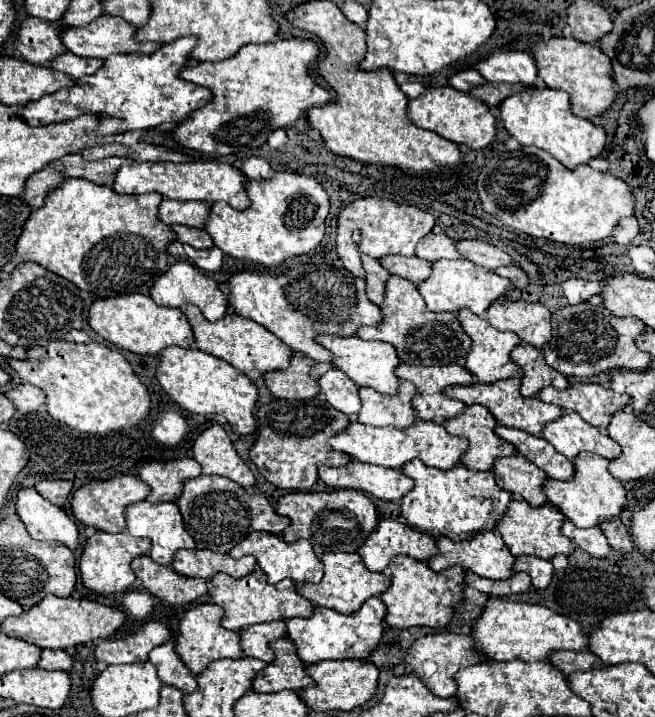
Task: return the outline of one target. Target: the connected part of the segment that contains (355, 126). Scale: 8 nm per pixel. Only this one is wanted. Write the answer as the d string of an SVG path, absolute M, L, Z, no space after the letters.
M308 1L300 7L296 7L296 11L290 11L288 19L294 23L294 27L300 27L304 31L318 35L326 47L324 57L318 61L316 69L332 85L332 89L336 91L336 99L332 101L332 105L312 107L308 111L308 121L314 129L318 129L322 133L324 145L332 153L352 157L352 159L362 161L362 163L414 169L416 173L434 171L438 167L460 167L462 165L464 155L462 155L458 145L452 145L452 141L448 141L432 131L420 129L418 125L412 125L412 121L408 121L406 113L408 113L410 99L400 91L390 69L378 69L378 71L362 71L360 69L360 61L366 55L366 33L356 23L348 21L346 15L332 1Z

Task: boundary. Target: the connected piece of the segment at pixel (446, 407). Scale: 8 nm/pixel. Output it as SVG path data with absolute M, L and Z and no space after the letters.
M400 365L396 369L396 375L400 379L406 379L406 381L412 381L418 389L420 389L420 395L412 401L414 405L414 411L416 411L416 417L422 419L422 421L436 421L438 425L444 425L448 419L454 419L458 417L460 413L464 413L466 405L462 401L454 401L450 397L444 397L444 389L450 387L450 385L470 385L474 381L474 377L464 369L464 365L446 365L446 367L416 367L416 365Z

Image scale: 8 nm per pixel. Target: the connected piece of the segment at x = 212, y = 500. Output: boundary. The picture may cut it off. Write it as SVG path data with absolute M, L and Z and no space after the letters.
M200 475L196 479L190 479L186 481L184 493L178 497L176 503L180 507L188 533L196 539L198 549L204 547L220 553L230 553L232 547L238 545L244 537L248 537L248 533L252 531L282 533L290 525L288 517L280 517L266 497L246 491L228 477Z

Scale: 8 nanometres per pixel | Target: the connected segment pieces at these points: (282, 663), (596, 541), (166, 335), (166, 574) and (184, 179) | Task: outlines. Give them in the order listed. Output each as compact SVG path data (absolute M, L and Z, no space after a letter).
M288 637L272 643L276 651L276 659L256 675L252 681L252 689L258 693L276 693L284 689L302 691L314 685L314 679L306 673L304 663L300 661L296 647L288 641Z
M568 519L564 521L564 527L562 527L562 533L574 543L578 545L580 549L588 551L592 557L598 557L598 559L604 559L612 547L608 545L604 533L600 533L600 527L592 527L592 529L578 529L576 525L572 525Z
M122 295L98 299L90 307L90 327L116 347L128 349L138 355L158 355L162 349L170 345L194 345L194 333L184 313L180 309L156 305L150 295Z
M136 557L132 561L132 571L140 577L142 585L162 601L176 607L190 605L206 593L206 581L198 577L178 575L172 567L154 563L150 557Z
M158 161L158 163L124 163L120 171L116 173L114 181L114 191L116 193L130 193L130 195L140 195L140 193L160 193L166 199L178 199L178 201L226 201L234 209L248 209L250 201L246 195L246 181L248 177L236 169L234 165L220 163L220 161L190 161L190 163L168 163L168 161Z

